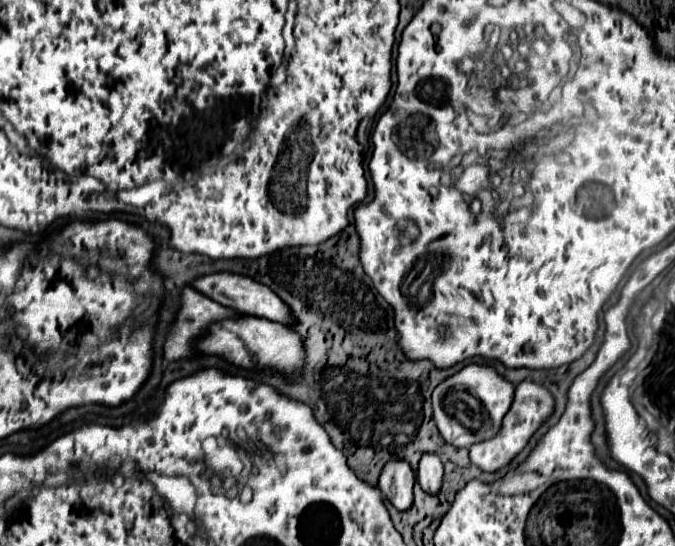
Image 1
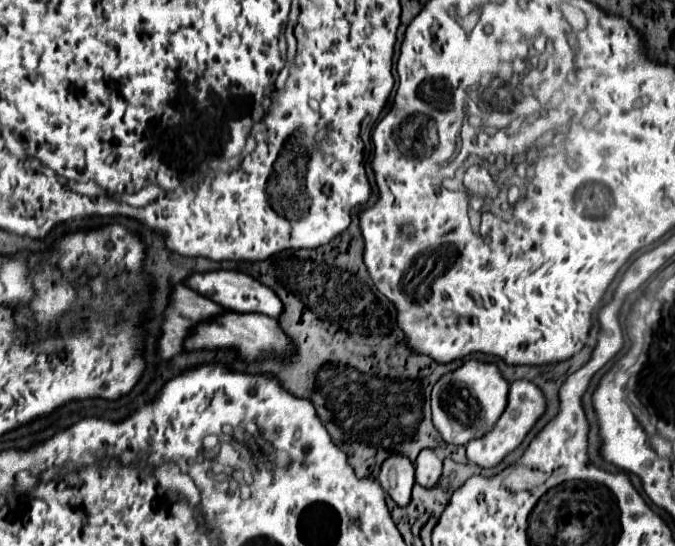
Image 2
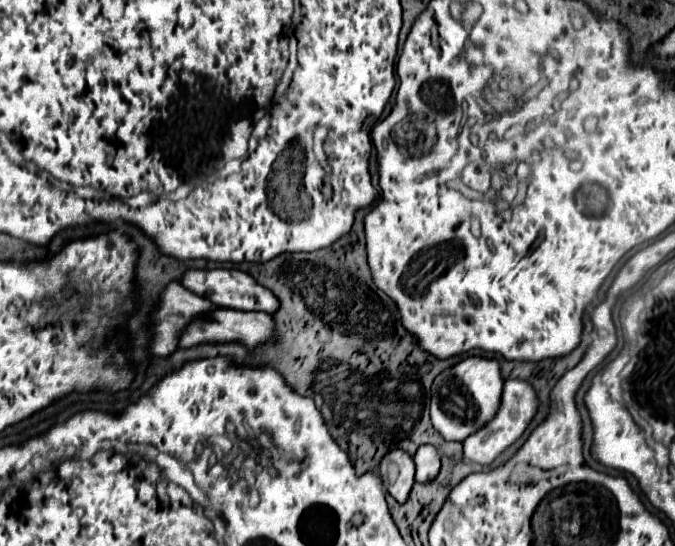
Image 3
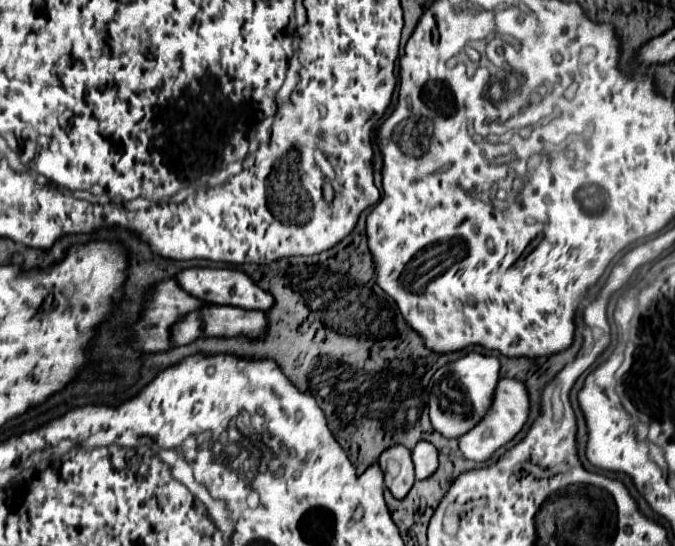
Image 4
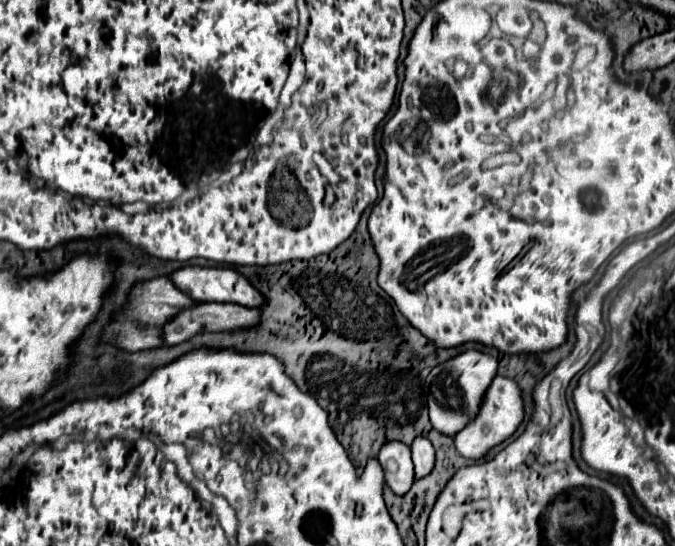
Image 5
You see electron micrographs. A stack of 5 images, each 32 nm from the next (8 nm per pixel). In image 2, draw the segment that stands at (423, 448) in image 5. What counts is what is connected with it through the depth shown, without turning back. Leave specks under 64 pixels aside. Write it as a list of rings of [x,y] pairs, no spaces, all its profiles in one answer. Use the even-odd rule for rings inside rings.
[[[424,448],[416,458],[416,482],[430,488],[438,482],[442,474],[442,460],[438,458],[434,448]]]

